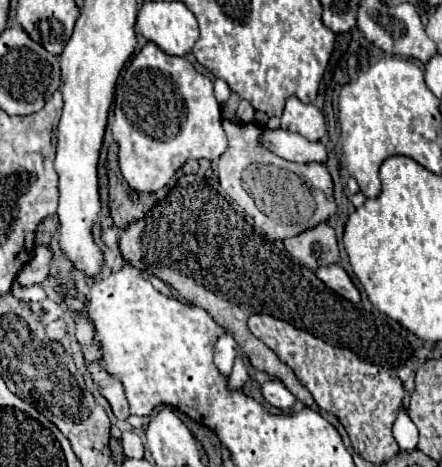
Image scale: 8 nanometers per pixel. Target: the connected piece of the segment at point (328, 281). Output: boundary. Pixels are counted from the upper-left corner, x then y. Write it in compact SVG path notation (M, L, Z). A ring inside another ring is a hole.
M337 263L333 265L325 265L325 267L317 267L313 271L329 289L333 289L335 293L339 293L341 297L345 297L347 301L353 301L353 303L359 303L361 297L359 297L359 291L357 287L351 283L349 275L345 273L345 269Z

